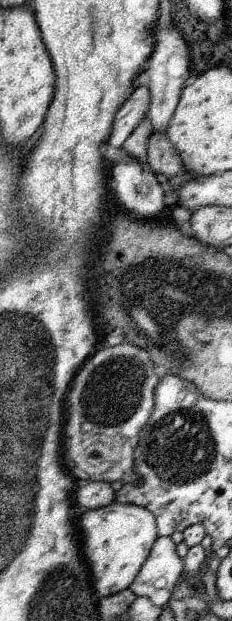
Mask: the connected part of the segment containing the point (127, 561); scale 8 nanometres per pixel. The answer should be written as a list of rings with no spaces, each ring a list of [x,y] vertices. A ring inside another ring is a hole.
[[[108,503],[106,507],[94,511],[82,511],[78,517],[78,533],[82,555],[94,577],[94,591],[98,599],[112,597],[124,589],[128,589],[138,575],[140,567],[148,559],[152,545],[158,539],[158,525],[156,517],[138,505],[124,505],[124,503]]]

